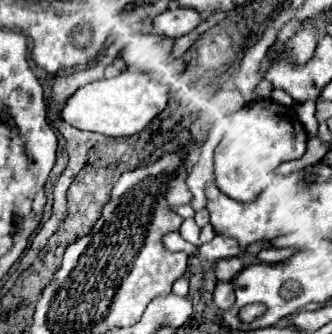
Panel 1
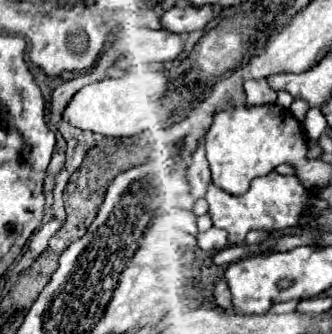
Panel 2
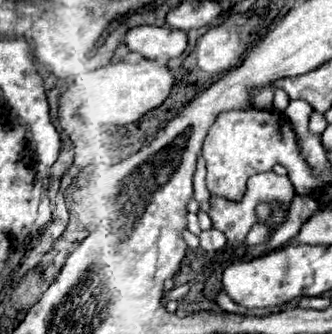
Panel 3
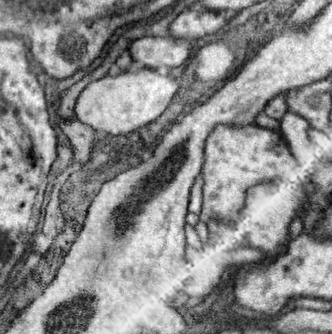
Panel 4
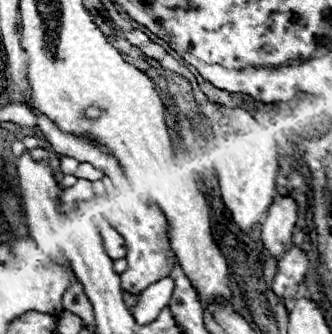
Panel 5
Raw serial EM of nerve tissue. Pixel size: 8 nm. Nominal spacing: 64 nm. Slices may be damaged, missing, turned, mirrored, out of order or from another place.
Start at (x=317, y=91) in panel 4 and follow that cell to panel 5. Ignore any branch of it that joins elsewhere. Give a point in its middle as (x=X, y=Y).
(x=163, y=331)

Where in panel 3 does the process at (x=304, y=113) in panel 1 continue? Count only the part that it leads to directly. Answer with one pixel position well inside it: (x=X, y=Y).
(x=318, y=123)

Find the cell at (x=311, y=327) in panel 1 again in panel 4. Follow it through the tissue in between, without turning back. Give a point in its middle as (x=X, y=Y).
(x=313, y=303)

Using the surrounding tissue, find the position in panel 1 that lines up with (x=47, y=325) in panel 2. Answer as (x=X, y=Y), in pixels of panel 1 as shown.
(x=52, y=324)

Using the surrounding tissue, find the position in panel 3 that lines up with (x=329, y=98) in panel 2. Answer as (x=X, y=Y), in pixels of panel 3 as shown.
(x=327, y=97)

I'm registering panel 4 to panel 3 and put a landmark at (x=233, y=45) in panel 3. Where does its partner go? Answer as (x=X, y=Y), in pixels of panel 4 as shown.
(x=230, y=57)

